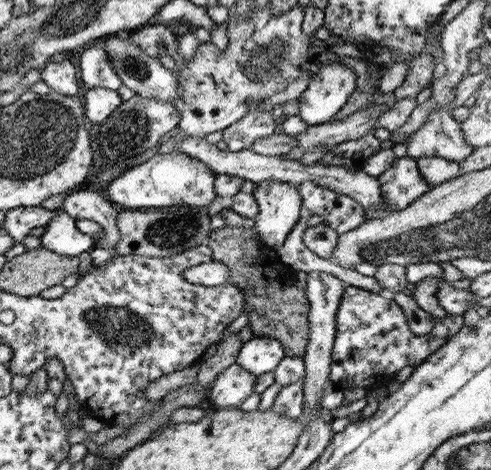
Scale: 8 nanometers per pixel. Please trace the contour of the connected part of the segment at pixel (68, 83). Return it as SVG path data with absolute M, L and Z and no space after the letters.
M64 60L60 63L48 63L41 72L41 81L44 81L51 91L57 91L67 96L77 98L79 80L77 68L73 61Z

